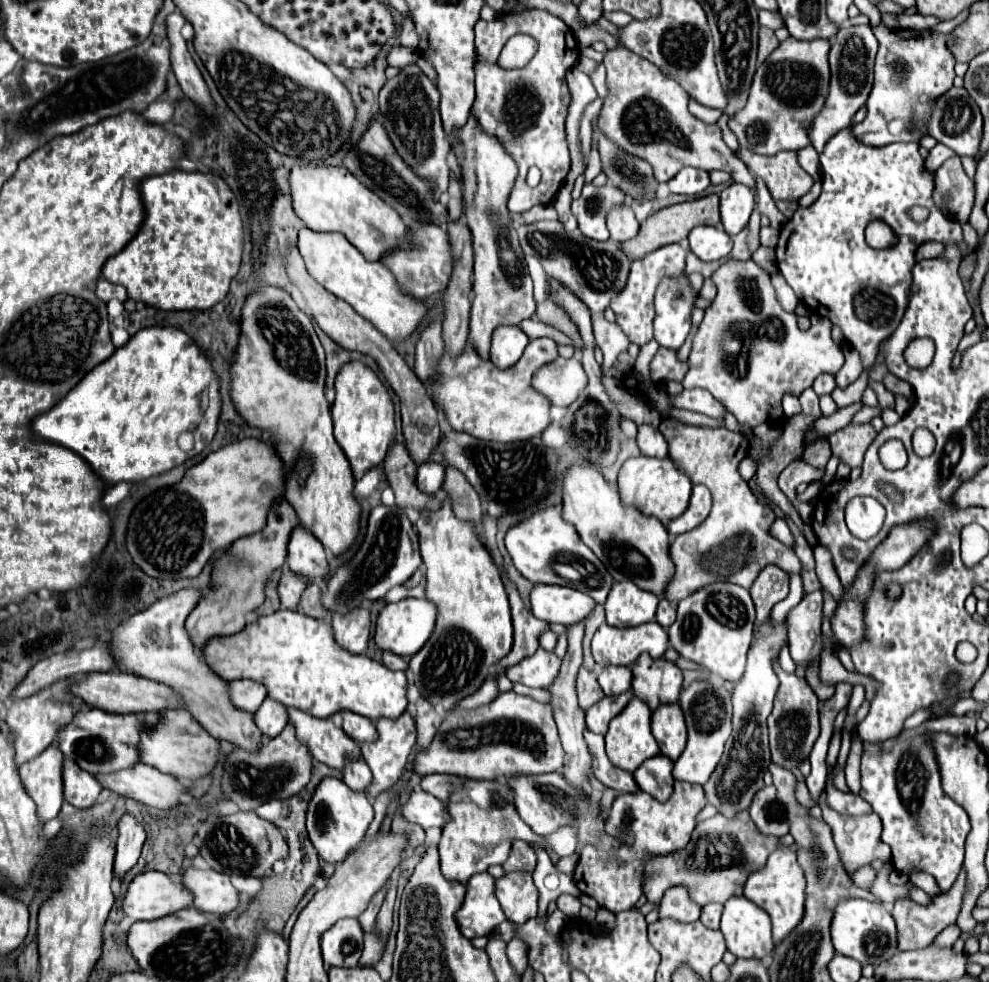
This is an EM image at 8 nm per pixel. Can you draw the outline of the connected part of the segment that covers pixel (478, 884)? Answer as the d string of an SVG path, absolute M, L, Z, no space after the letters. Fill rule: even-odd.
M477 873L467 883L467 895L455 921L467 939L489 935L505 921L503 909L495 897L495 879L489 873Z

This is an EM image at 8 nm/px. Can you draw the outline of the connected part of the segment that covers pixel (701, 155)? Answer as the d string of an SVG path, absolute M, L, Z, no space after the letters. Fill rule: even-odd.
M623 45L607 51L603 63L607 67L609 95L599 113L599 127L621 149L649 161L659 183L675 177L681 167L695 167L703 171L727 171L733 181L755 189L753 173L725 145L719 125L707 125L687 111L689 95L677 81L665 77L651 61L637 57Z

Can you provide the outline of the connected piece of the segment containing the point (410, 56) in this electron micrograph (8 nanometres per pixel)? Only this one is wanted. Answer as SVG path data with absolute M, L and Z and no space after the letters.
M393 47L387 53L387 63L391 67L405 67L417 59L419 59L419 53L415 49L407 49L407 47Z

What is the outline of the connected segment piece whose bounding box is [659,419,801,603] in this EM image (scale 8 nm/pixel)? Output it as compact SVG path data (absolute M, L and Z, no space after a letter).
M663 419L659 431L669 443L669 457L689 473L693 483L703 483L709 487L713 500L707 519L697 529L677 535L671 543L669 553L675 563L675 575L667 583L663 597L679 603L681 599L689 597L689 593L717 581L729 581L749 589L767 563L799 573L801 563L793 549L767 533L769 525L775 521L773 509L759 505L747 481L739 475L739 463L749 453L749 439L725 427L695 427L675 419Z

